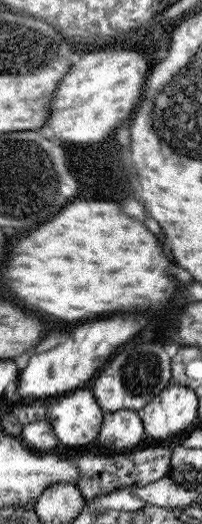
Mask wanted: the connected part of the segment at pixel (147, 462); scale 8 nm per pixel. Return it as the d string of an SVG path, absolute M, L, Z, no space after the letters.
M147 444L145 449L135 449L135 451L123 453L123 455L107 455L107 453L83 455L83 457L79 457L77 466L75 466L80 469L77 486L86 502L93 501L101 495L107 495L114 489L143 487L169 473L172 453L171 447L149 447Z

